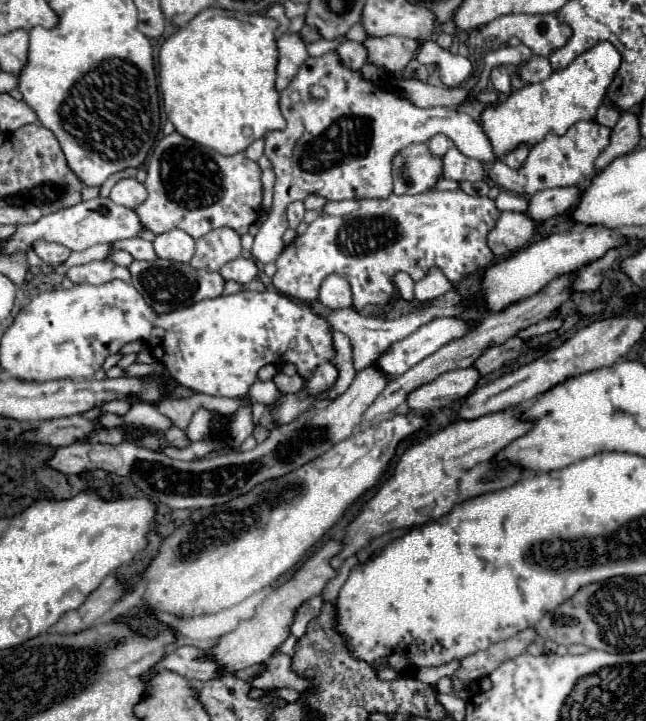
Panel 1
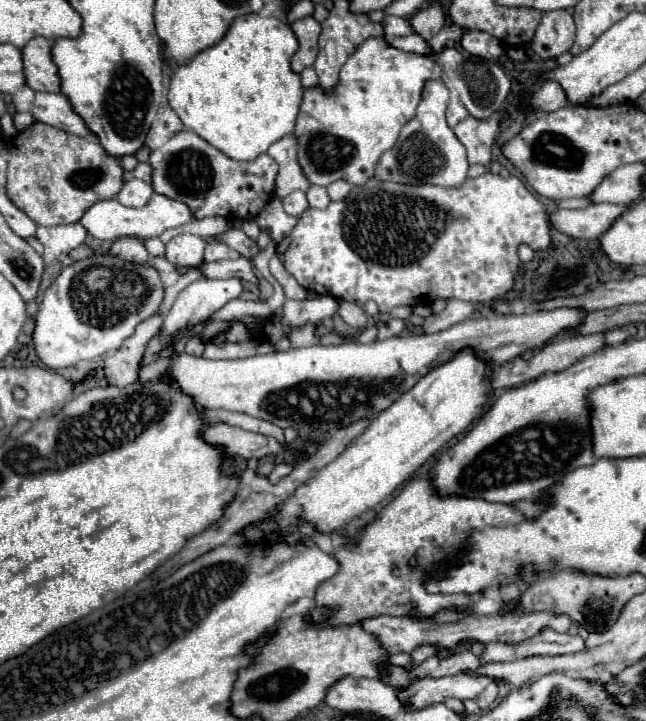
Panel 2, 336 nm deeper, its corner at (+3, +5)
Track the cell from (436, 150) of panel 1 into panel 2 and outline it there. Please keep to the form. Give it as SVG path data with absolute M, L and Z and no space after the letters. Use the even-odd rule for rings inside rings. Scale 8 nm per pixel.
M457 98L457 100L451 100L449 102L449 106L447 106L447 124L453 128L459 120L463 120L463 118L467 118L469 116L469 112L465 110L465 106L463 106L463 102Z

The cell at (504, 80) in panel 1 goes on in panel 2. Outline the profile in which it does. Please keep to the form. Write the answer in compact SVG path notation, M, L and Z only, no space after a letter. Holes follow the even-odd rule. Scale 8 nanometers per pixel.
M467 30L463 32L461 36L461 46L473 54L473 56L479 56L479 58L487 58L487 60L493 60L493 58L499 58L503 54L503 46L497 38L493 38L491 34L487 32L479 32L479 30Z

